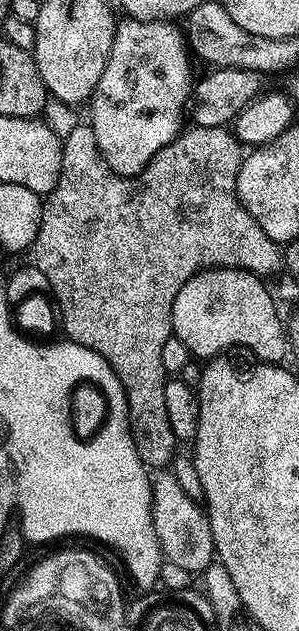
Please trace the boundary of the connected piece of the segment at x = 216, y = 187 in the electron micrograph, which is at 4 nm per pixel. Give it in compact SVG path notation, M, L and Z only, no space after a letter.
M81 123L78 127L74 127L74 131L70 131L70 135L63 138L63 143L62 171L58 175L58 183L52 188L51 193L47 194L46 200L43 202L38 235L31 248L31 252L36 253L34 264L42 271L42 275L46 275L51 296L58 306L58 321L62 326L62 333L64 329L63 336L69 341L102 355L102 359L108 361L108 366L120 380L120 385L124 389L124 398L128 400L128 426L132 432L134 447L138 451L140 460L149 470L160 471L165 468L163 465L171 463L172 456L175 455L176 448L178 448L174 427L170 427L170 414L166 412L166 391L164 390L166 374L162 367L162 347L166 344L166 339L172 337L172 312L174 311L174 301L178 299L178 293L182 291L182 287L186 287L186 283L195 273L209 267L247 269L248 272L257 275L272 273L276 268L278 270L281 268L282 249L277 242L270 239L270 235L266 235L266 231L262 231L260 224L242 208L240 199L236 196L238 171L241 163L244 162L246 153L231 128L218 126L185 128L175 141L162 147L162 151L158 151L158 155L154 155L154 159L150 159L150 163L138 177L123 177L108 166L106 159L98 151L98 143L94 139L91 124Z

